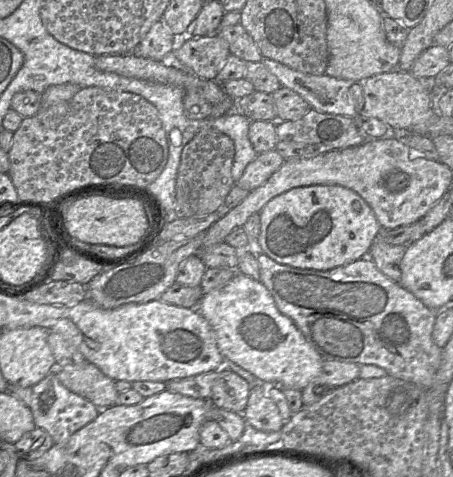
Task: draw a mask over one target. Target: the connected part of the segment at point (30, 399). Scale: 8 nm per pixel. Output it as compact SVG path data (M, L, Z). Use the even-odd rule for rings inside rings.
M57 367L33 386L9 385L9 393L29 407L35 425L45 429L51 435L54 444L66 444L71 435L94 420L101 410L87 398L65 387L57 377Z

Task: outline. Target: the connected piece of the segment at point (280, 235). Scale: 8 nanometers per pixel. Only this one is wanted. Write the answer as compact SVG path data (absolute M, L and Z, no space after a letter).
M309 185L292 188L282 194L279 194L272 198L267 204L261 209L260 214L260 233L256 241L254 242L255 247L258 249L258 253L264 253L274 261L290 265L300 269L313 269L313 270L331 270L335 267L349 264L355 260L361 259L368 256L369 250L373 241L381 231L382 227L379 224L373 210L366 203L366 201L355 191L340 186L340 185Z

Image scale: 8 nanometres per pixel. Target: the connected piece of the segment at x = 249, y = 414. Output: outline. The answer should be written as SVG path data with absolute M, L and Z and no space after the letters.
M261 383L251 386L248 403L242 415L246 424L259 431L281 431L285 420L281 417L276 404L266 396L266 384L274 383Z

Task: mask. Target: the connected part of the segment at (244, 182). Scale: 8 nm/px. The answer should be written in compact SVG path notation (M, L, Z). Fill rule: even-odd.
M276 150L258 154L235 182L237 186L251 192L261 186L284 163L285 159Z

